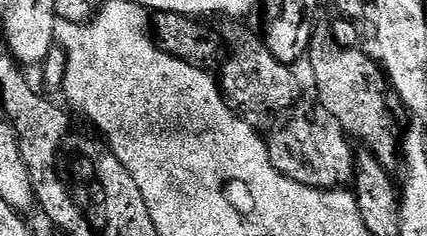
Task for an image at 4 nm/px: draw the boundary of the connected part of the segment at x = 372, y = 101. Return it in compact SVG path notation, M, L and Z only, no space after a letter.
M318 27L311 35L308 62L315 79L322 81L320 104L326 108L328 115L340 123L347 138L362 141L358 143L375 153L385 169L394 171L400 165L400 129L398 133L392 118L378 117L378 92L382 85L384 89L384 73L371 54L370 58L360 50L358 47L342 48L329 28Z

